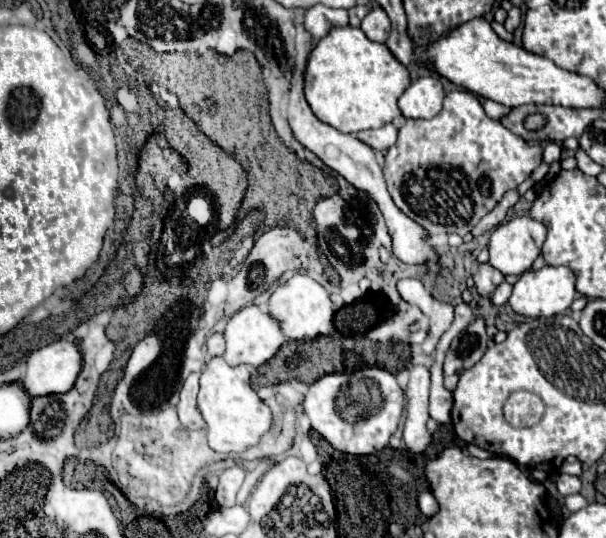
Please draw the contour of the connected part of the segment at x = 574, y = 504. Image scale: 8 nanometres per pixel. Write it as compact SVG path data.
M571 494L571 496L565 496L565 506L571 512L577 512L577 510L581 510L581 508L587 506L587 500L581 494Z

